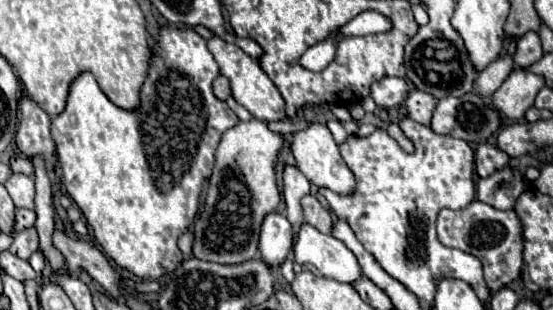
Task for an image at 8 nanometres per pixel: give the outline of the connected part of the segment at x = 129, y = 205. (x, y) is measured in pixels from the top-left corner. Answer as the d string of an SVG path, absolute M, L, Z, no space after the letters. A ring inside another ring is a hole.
M161 25L159 27L159 39L155 45L149 47L151 51L151 57L149 57L149 67L147 67L147 77L141 85L141 103L137 109L121 109L117 107L115 103L111 103L107 99L107 95L101 91L101 87L97 85L95 77L89 73L89 71L83 71L79 73L73 81L71 81L71 87L69 87L69 95L67 95L67 101L65 101L65 109L63 113L59 113L53 121L51 121L51 135L53 135L53 141L55 141L55 147L57 147L57 159L59 159L59 165L61 165L61 181L69 193L69 197L79 205L79 209L83 211L89 227L93 229L95 233L95 239L97 243L103 247L103 251L117 263L121 265L123 269L135 273L137 277L143 277L143 279L159 279L161 275L173 271L179 263L181 263L181 251L177 247L177 239L189 229L189 225L195 221L195 215L199 211L199 197L201 197L201 191L203 191L203 185L205 181L211 177L211 171L213 171L213 163L215 163L215 149L219 145L219 139L221 135L235 127L239 123L237 115L227 107L225 101L219 101L215 95L213 95L213 89L211 89L211 83L213 79L219 75L219 67L213 59L213 55L209 53L207 49L207 39L203 39L201 35L197 35L191 27L173 27L173 25Z

